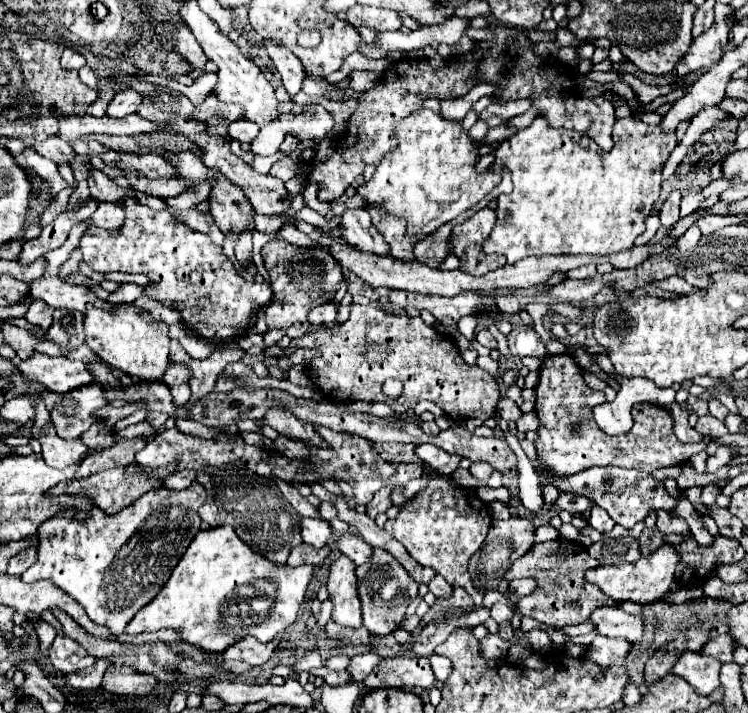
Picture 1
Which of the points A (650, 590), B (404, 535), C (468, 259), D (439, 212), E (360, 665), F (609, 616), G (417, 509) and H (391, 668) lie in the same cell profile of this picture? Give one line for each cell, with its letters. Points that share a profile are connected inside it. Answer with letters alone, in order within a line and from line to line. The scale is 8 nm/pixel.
A
B G
C
D
E
F
H

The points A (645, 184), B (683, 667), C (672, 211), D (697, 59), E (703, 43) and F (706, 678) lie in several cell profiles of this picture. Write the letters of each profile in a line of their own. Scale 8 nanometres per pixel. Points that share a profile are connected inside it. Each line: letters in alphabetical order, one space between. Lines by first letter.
A
B F
C
D E

